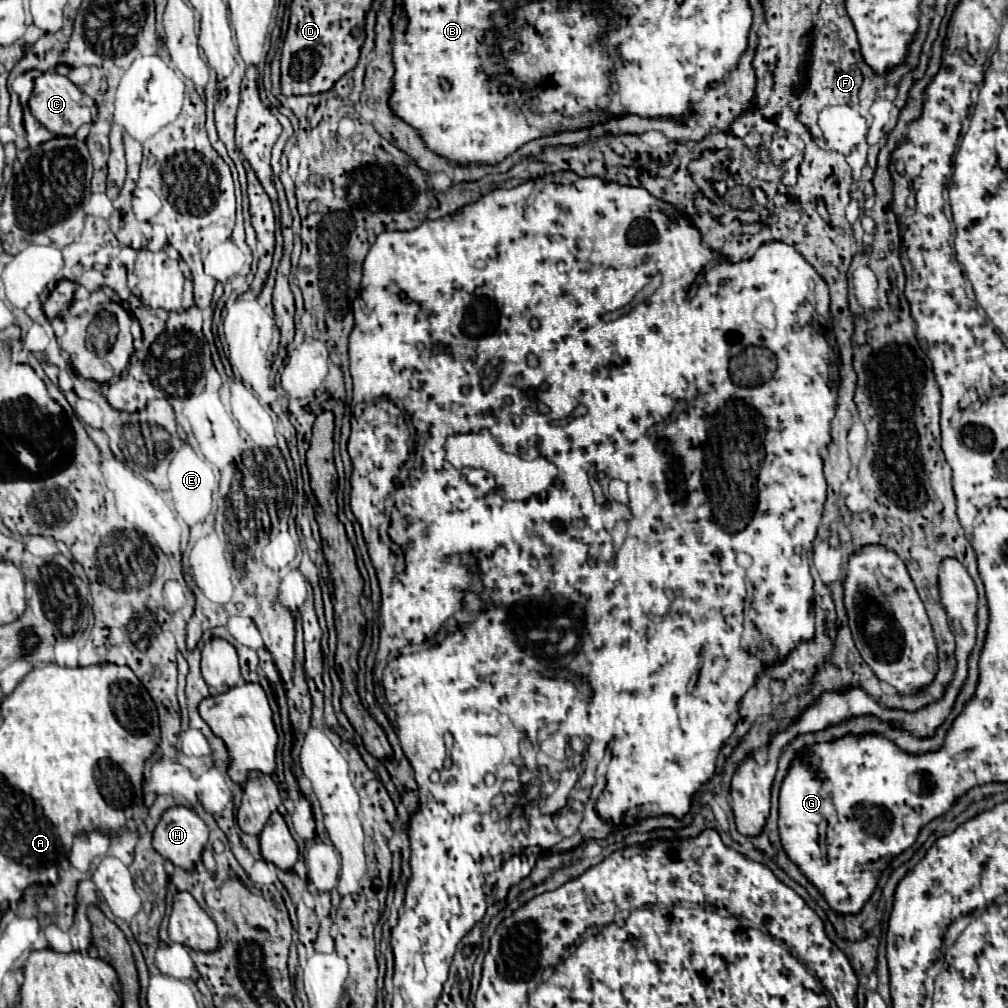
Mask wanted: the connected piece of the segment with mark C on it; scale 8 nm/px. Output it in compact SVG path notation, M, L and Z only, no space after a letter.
M43 72L41 76L35 78L35 88L29 98L29 108L31 114L53 134L61 136L73 136L79 126L91 122L91 112L89 106L83 102L83 92L67 78L57 72Z

